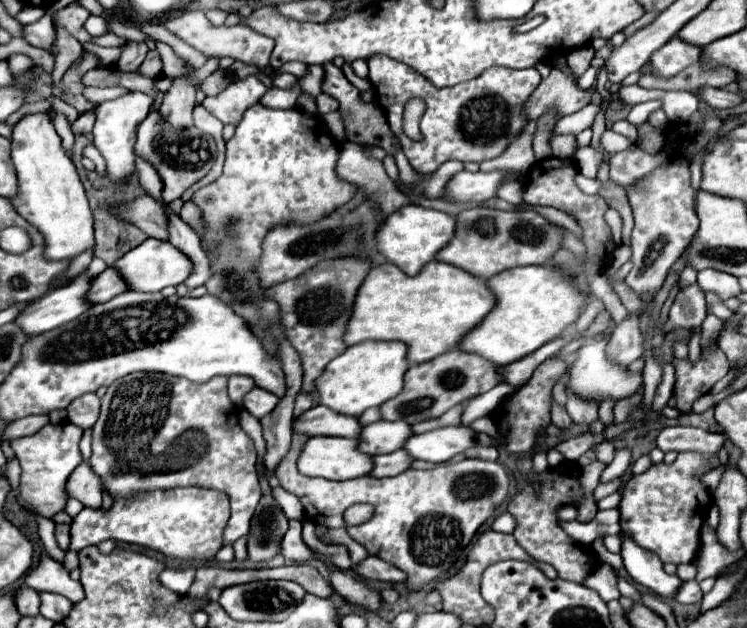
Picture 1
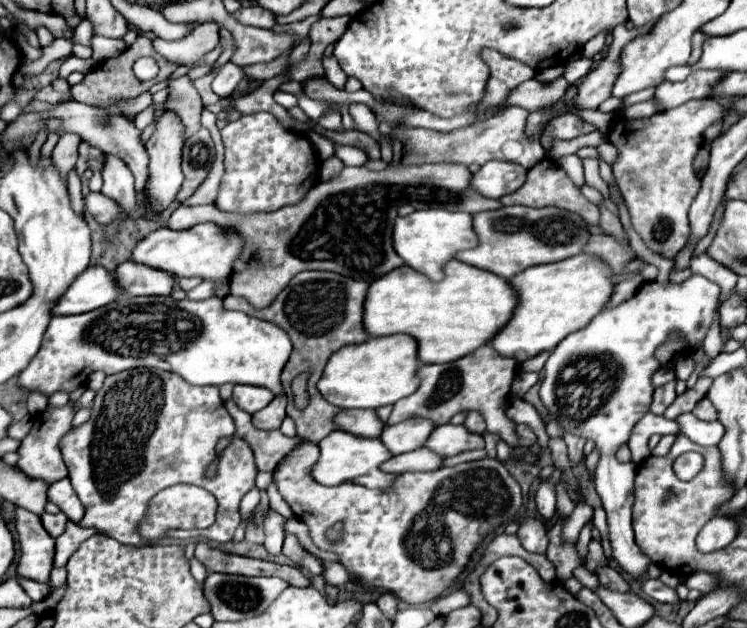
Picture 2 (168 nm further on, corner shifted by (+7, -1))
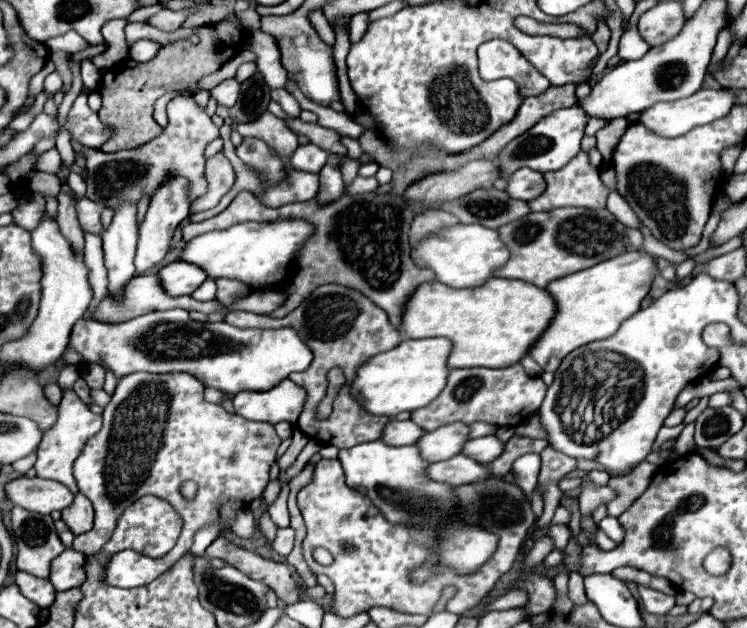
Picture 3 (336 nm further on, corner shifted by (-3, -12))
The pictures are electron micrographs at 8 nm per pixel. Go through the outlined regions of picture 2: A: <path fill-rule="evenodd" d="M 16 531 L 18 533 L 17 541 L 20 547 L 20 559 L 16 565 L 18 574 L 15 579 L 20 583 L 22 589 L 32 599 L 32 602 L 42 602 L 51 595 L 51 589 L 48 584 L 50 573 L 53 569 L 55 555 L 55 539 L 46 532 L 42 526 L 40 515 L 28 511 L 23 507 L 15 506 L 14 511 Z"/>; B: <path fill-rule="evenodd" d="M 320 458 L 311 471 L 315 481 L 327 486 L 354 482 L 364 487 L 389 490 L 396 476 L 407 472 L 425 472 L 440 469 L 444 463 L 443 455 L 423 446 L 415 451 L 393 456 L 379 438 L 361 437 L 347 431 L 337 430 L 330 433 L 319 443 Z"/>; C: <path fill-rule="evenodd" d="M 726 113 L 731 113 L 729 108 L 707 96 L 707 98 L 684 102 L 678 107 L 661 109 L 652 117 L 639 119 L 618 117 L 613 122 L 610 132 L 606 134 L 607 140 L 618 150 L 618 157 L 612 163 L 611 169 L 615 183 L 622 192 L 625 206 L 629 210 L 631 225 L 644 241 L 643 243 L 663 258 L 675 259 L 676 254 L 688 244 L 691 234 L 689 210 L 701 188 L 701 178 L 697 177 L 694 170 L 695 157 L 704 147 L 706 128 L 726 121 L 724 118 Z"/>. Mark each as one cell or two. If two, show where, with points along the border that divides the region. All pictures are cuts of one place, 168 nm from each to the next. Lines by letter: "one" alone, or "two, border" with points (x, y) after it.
A: two, border (18, 574), (33, 579), (47, 583)
B: two, border (393, 456), (380, 467), (386, 472), (393, 472), (397, 475)
C: one

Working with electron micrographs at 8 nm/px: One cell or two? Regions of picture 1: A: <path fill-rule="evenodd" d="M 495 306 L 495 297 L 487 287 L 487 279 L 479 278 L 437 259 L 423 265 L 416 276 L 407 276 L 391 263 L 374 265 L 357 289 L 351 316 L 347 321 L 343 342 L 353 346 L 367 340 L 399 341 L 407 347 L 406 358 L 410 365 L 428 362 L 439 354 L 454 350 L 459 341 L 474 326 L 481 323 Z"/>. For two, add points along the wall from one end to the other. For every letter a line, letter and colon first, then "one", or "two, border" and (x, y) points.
A: one

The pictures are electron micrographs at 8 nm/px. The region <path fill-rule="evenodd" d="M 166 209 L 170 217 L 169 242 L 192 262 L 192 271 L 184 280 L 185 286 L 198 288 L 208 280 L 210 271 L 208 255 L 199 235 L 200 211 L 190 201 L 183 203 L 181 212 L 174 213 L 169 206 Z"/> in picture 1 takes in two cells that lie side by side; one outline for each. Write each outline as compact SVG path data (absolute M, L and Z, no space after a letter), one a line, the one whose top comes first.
M184 202L181 208L181 212L178 212L178 216L184 220L186 224L189 224L195 231L200 230L200 211L193 203Z
M169 206L166 209L170 217L169 242L192 262L192 271L184 280L185 286L198 288L208 280L210 271L208 255L200 240L199 231L186 224Z

